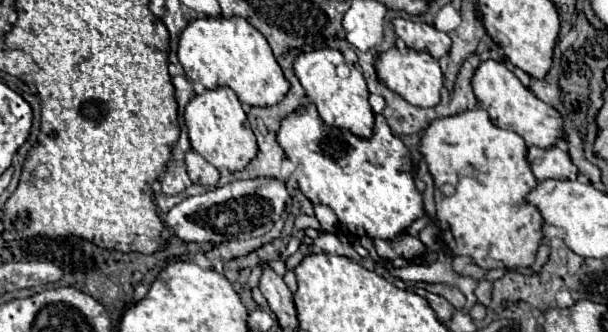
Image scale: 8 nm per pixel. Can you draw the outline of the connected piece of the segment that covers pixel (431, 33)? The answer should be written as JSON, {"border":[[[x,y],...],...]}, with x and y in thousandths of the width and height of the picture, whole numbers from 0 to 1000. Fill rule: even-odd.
{"border":[[[664,54],[648,60],[655,114],[678,151],[701,151],[714,175],[727,175],[740,151],[740,108],[697,66],[678,66]]]}

